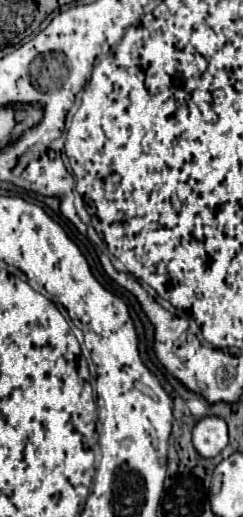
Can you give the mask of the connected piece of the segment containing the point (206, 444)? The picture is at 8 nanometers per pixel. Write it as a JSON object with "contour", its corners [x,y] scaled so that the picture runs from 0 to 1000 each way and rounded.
{"contour":[[[844,807],[794,830],[794,865],[844,888],[893,884],[934,857],[934,822],[901,807]]]}

